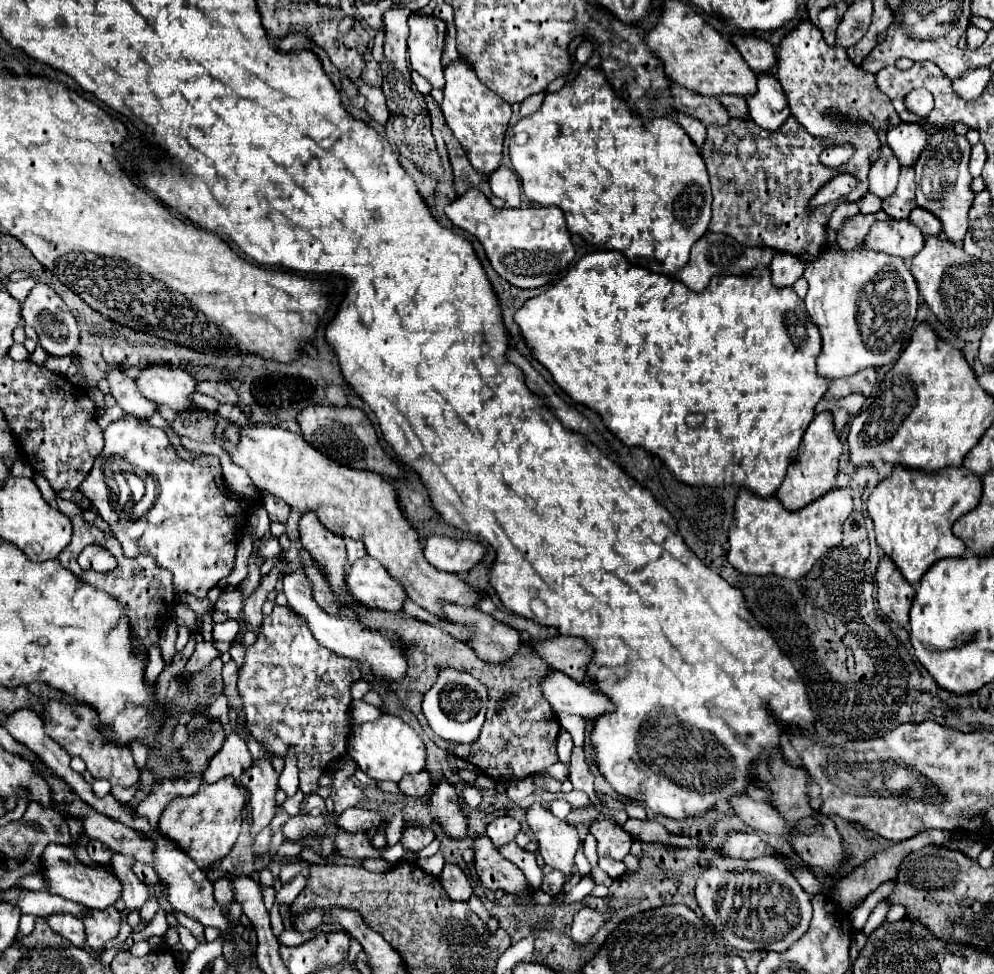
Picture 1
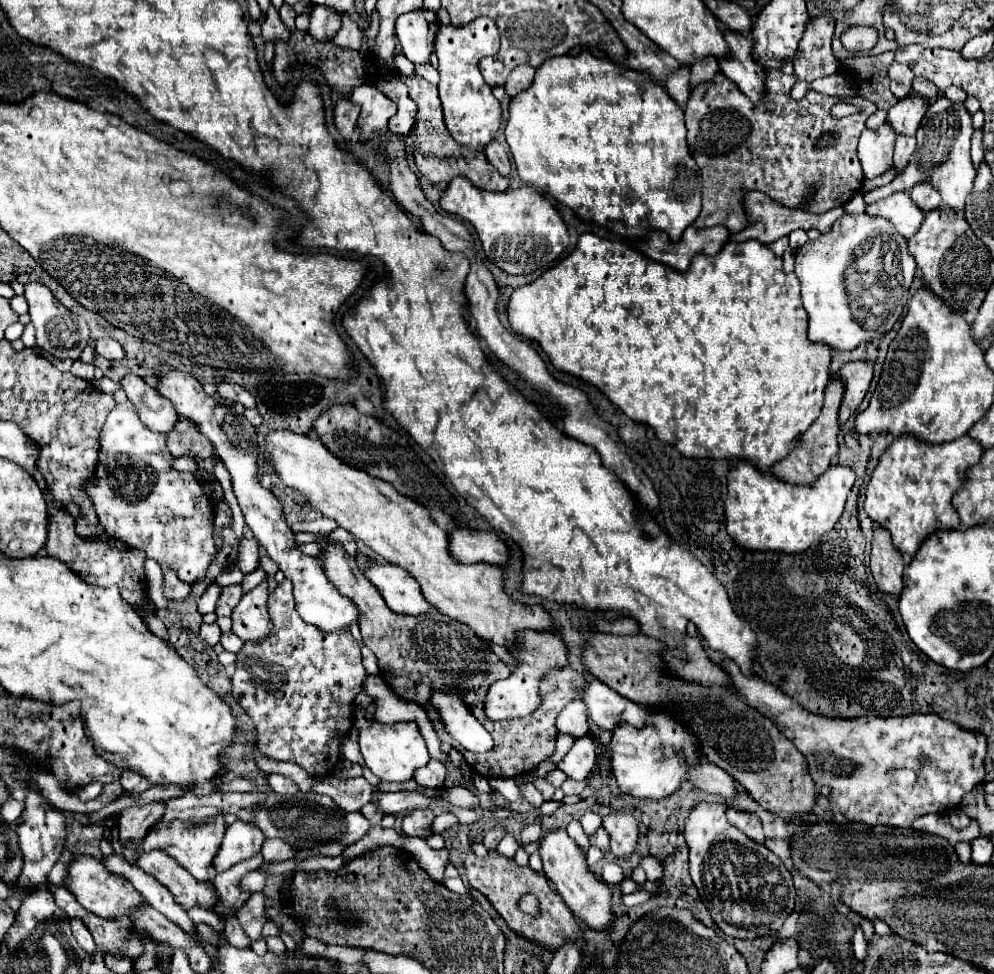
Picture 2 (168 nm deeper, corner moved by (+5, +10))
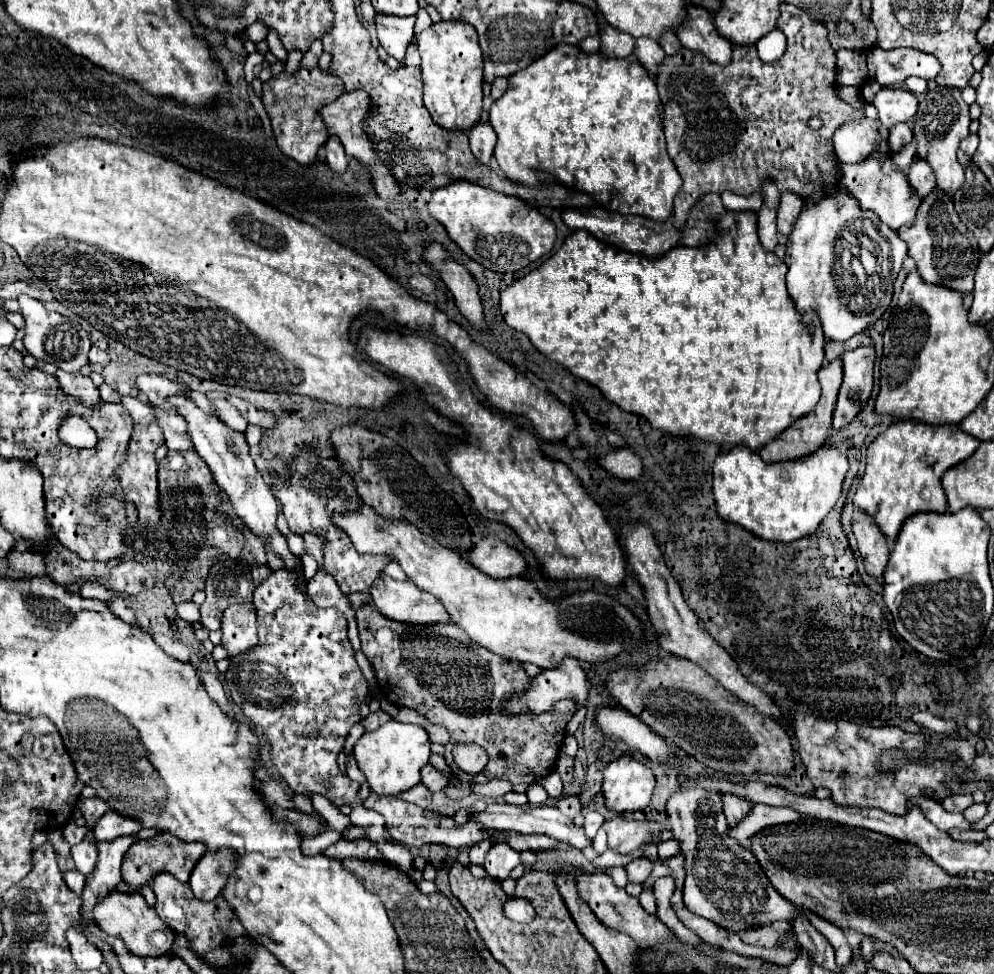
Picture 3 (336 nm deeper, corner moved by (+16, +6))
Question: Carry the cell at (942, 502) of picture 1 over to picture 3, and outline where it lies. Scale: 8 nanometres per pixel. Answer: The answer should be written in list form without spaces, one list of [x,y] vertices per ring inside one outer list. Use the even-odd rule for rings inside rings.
[[[894,422],[868,446],[866,472],[854,494],[854,506],[868,512],[886,538],[896,540],[910,516],[918,512],[946,512],[946,494],[940,484],[942,474],[974,454],[978,444],[976,438],[970,438],[958,426]]]

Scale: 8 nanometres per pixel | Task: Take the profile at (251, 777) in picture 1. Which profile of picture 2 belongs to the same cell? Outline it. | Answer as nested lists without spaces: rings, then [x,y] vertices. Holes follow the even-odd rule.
[[[241,820],[233,822],[223,838],[223,844],[213,860],[213,868],[217,872],[225,872],[231,866],[235,866],[241,860],[249,860],[255,854],[261,852],[261,844],[263,844],[265,836],[259,828],[243,824]]]

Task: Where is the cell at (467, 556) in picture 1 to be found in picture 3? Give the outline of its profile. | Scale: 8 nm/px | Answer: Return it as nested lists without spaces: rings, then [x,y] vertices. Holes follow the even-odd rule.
[[[498,538],[480,540],[472,552],[468,550],[468,560],[480,572],[494,578],[520,576],[526,568],[526,562],[520,556],[520,552],[516,552],[514,548],[510,548],[506,542]]]

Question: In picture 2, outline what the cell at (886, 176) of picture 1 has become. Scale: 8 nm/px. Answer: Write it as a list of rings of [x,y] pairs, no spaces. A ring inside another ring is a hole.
[[[885,122],[875,130],[865,128],[859,138],[857,156],[865,178],[875,178],[879,172],[887,170],[893,164],[893,146],[895,146],[895,130]]]

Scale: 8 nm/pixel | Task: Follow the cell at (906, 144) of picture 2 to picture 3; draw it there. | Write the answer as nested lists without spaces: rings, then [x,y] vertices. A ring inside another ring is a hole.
[[[896,124],[890,128],[890,138],[888,138],[890,154],[898,154],[910,142],[912,142],[912,128],[908,124]]]

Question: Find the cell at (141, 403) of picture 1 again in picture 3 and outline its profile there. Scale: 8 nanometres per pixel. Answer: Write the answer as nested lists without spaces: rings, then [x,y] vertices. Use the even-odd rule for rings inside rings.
[[[154,408],[154,416],[156,416],[156,424],[164,432],[168,450],[186,452],[186,450],[192,450],[194,448],[192,442],[188,440],[188,434],[186,434],[186,422],[184,422],[184,418],[180,414]]]

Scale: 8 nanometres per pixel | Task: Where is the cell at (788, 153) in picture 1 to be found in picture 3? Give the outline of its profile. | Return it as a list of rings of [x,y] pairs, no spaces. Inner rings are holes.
[[[782,2],[778,28],[786,34],[788,50],[782,60],[772,66],[764,64],[754,46],[734,46],[732,62],[722,68],[712,64],[698,52],[682,48],[676,56],[666,56],[664,64],[658,70],[658,92],[664,104],[664,132],[668,142],[668,154],[676,164],[684,186],[674,198],[674,216],[672,222],[676,228],[686,228],[688,214],[700,198],[700,192],[724,192],[732,190],[742,196],[762,192],[762,186],[774,182],[780,196],[790,190],[800,196],[804,204],[820,202],[830,196],[834,190],[840,190],[840,162],[832,146],[832,134],[836,126],[842,126],[846,120],[864,118],[862,110],[848,106],[836,98],[836,70],[834,70],[834,50],[826,38],[826,28],[808,18],[804,10]],[[818,116],[822,126],[812,130],[808,120]]]

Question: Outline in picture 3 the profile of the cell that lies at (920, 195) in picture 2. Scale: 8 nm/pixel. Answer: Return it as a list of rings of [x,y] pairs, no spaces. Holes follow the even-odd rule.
[[[922,160],[912,162],[910,172],[908,172],[908,182],[910,182],[912,190],[918,194],[918,198],[926,198],[936,188],[936,178],[934,178],[930,166]]]

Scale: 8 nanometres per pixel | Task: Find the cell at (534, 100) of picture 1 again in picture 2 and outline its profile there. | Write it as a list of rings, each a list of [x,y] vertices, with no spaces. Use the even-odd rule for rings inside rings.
[[[519,66],[519,68],[515,68],[515,70],[511,72],[507,84],[505,84],[507,96],[513,98],[513,96],[517,96],[519,92],[527,90],[527,88],[531,86],[531,82],[533,82],[533,76],[535,76],[535,70],[533,70],[531,66]]]

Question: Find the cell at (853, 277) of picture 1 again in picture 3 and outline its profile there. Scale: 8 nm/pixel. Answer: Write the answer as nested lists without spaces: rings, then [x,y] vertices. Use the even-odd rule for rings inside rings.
[[[838,192],[824,198],[818,204],[808,204],[796,220],[794,232],[788,236],[786,255],[783,259],[788,267],[786,282],[788,294],[794,300],[798,314],[816,314],[828,340],[848,340],[854,334],[868,330],[888,310],[894,294],[894,280],[906,258],[906,242],[890,228],[880,228],[880,218],[874,212],[862,212],[858,200]]]

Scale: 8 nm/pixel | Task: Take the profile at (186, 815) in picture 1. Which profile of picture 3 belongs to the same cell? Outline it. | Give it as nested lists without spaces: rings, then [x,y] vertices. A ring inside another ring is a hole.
[[[164,832],[164,834],[156,835],[156,838],[148,840],[146,844],[154,844],[158,848],[144,848],[144,840],[136,840],[134,846],[130,846],[130,850],[126,852],[124,856],[124,862],[122,862],[122,878],[126,880],[126,884],[136,890],[138,886],[142,884],[148,884],[150,876],[152,874],[158,874],[158,872],[170,872],[174,874],[180,882],[188,882],[188,876],[192,874],[196,862],[202,858],[202,854],[207,851],[205,845],[201,842],[188,843],[179,838]]]

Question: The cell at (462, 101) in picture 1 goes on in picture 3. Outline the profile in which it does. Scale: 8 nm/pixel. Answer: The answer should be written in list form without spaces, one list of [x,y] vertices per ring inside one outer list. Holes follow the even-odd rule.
[[[444,22],[432,24],[416,36],[422,56],[424,104],[432,120],[444,130],[472,130],[482,116],[482,50],[472,24]]]

